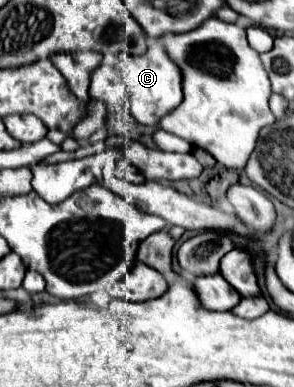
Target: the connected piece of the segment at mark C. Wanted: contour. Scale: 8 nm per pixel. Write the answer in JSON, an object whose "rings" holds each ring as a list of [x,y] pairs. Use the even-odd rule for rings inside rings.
{"rings":[[[147,44],[147,50],[139,56],[133,54],[119,54],[119,62],[115,66],[117,74],[121,76],[123,84],[127,86],[127,92],[131,96],[131,115],[139,124],[157,126],[159,120],[169,114],[173,108],[177,108],[183,100],[181,92],[181,68],[169,58],[163,44]]]}

